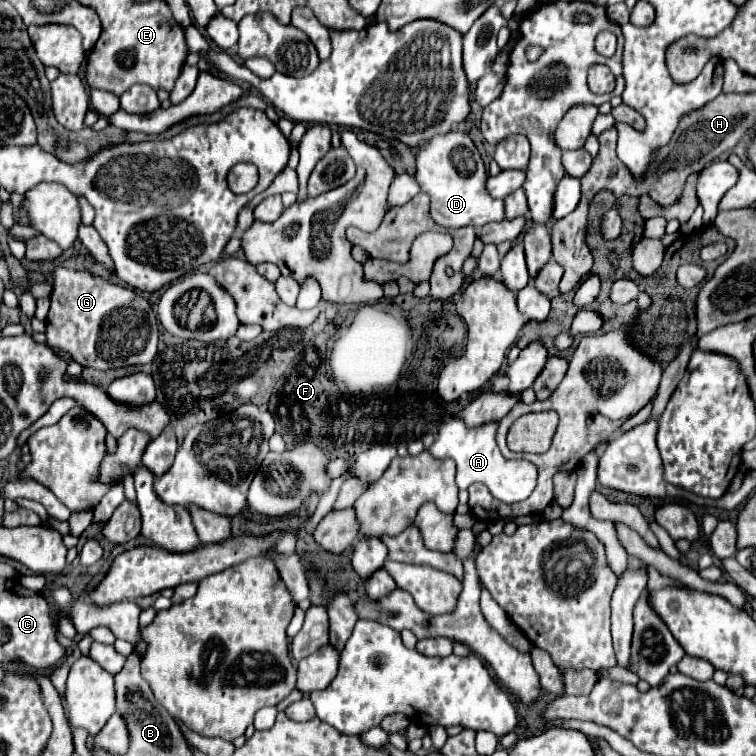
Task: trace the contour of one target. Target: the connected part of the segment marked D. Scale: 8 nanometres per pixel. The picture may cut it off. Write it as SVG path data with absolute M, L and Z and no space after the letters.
M464 131L436 135L426 145L420 145L420 151L416 155L416 179L420 183L420 189L430 195L432 219L442 227L482 227L486 223L504 219L504 203L486 195L484 183L488 179L488 171L476 145Z

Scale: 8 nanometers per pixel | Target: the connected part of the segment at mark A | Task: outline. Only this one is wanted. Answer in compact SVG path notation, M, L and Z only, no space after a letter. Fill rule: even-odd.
M448 419L440 425L438 437L428 451L438 459L450 457L456 461L456 483L460 489L468 489L472 483L484 483L490 489L490 493L504 503L524 501L532 495L534 485L538 481L537 468L524 459L504 459L496 443L496 429L498 421L484 423L482 427L464 427L462 419Z

